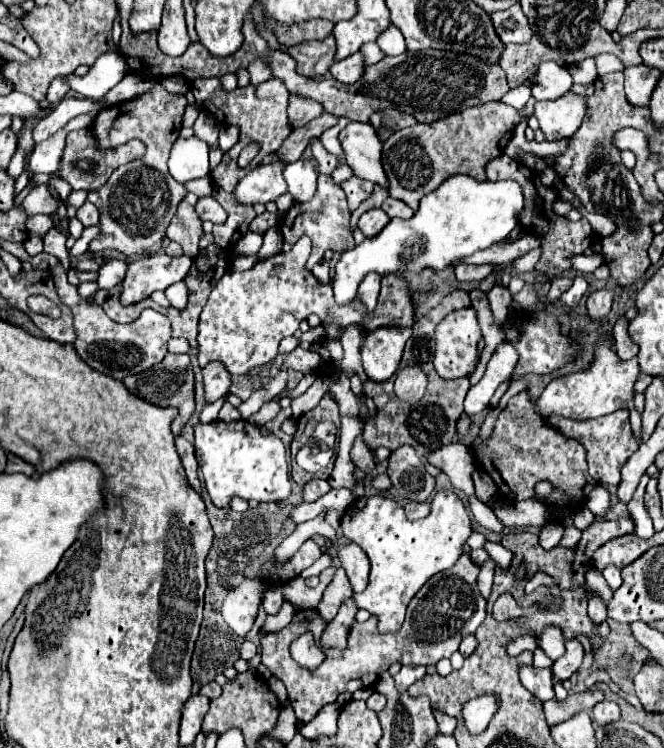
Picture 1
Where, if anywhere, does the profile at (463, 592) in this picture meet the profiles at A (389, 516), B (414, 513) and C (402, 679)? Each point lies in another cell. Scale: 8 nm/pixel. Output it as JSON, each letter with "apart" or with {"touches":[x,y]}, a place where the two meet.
{"A":{"touches":[410,600]},"B":"apart","C":{"touches":[415,665]}}

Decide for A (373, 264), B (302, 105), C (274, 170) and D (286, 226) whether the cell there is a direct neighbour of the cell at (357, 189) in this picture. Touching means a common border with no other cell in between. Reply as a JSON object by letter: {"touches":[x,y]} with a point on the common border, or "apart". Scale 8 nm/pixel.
{"A":"apart","B":"apart","C":"apart","D":{"touches":[346,198]}}

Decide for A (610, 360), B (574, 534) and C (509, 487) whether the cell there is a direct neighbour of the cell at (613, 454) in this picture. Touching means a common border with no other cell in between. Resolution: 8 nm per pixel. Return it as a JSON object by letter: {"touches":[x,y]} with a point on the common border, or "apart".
{"A":{"touches":[602,416]},"B":"apart","C":{"touches":[581,444]}}

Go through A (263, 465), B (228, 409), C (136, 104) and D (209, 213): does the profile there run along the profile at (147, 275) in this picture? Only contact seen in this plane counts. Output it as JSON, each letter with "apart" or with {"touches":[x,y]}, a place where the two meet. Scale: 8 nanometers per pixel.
{"A":"apart","B":"apart","C":{"touches":[147,255]},"D":"apart"}

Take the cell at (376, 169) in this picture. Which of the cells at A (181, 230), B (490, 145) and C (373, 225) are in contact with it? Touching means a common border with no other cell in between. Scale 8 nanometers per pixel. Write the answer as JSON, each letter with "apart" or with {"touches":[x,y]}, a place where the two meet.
{"A":"apart","B":{"touches":[382,166]},"C":"apart"}

